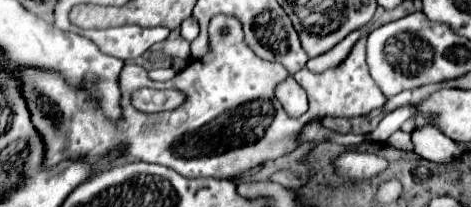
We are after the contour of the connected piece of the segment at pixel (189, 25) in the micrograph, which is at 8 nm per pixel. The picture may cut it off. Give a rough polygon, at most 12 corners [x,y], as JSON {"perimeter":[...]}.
{"perimeter":[[187,17],[181,23],[181,35],[193,41],[199,33],[197,19]]}

